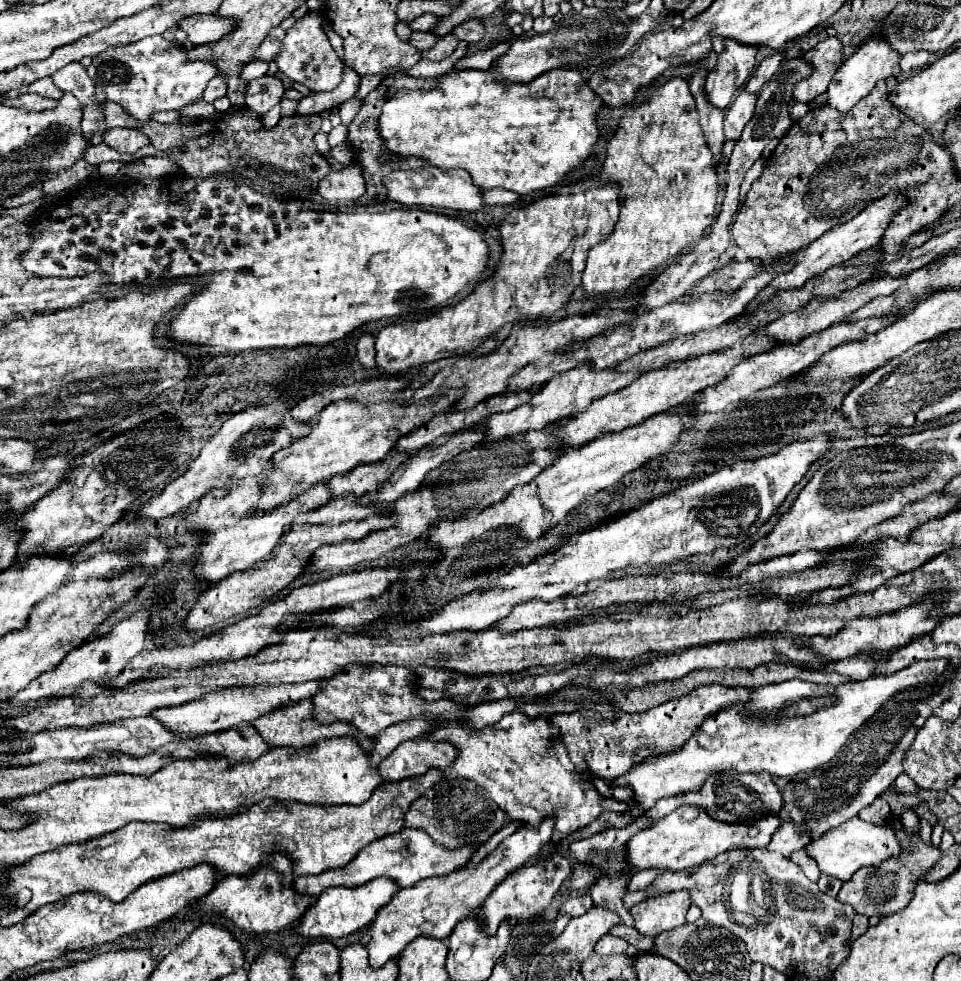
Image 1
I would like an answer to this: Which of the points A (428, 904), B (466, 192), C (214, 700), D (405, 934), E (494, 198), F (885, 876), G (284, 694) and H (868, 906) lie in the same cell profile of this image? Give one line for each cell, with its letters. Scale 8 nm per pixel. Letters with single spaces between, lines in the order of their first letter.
A D
B
C G
E
F H

